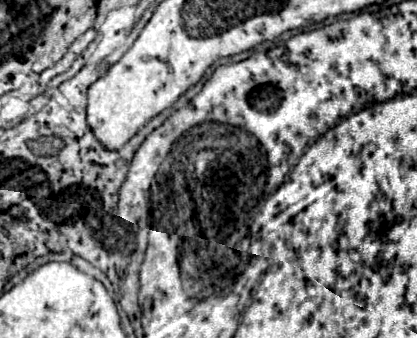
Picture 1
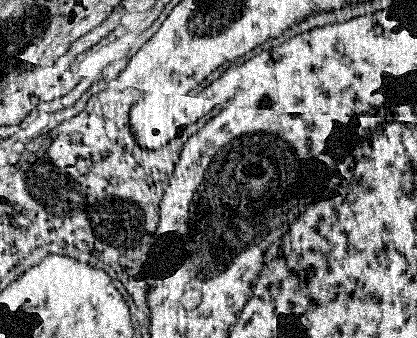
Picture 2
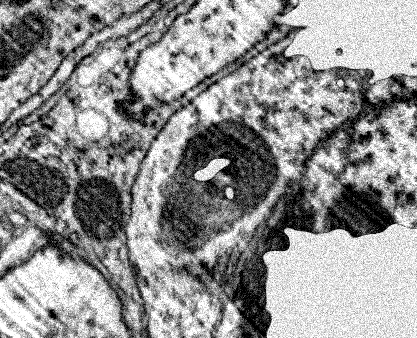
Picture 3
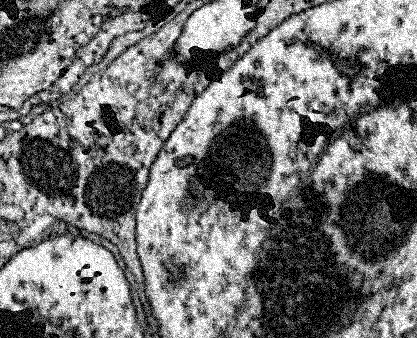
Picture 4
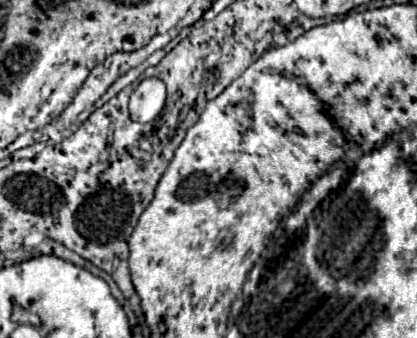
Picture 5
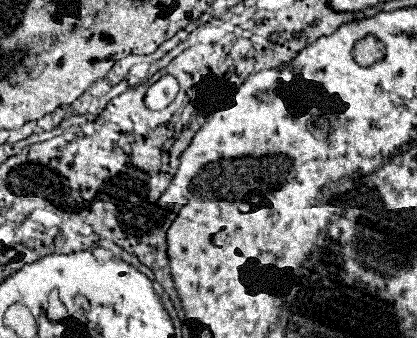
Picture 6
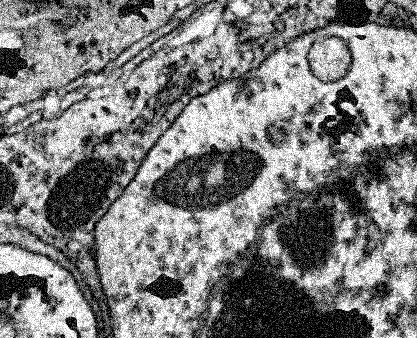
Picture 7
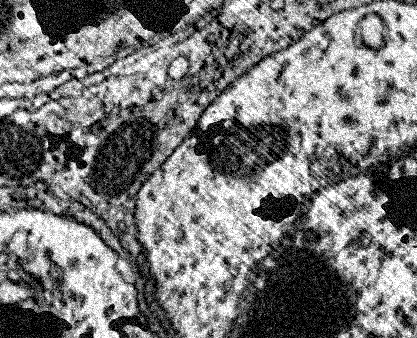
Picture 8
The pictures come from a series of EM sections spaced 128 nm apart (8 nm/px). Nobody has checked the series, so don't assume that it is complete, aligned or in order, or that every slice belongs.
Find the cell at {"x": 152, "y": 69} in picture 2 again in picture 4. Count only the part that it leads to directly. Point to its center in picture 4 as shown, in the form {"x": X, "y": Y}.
{"x": 221, "y": 24}

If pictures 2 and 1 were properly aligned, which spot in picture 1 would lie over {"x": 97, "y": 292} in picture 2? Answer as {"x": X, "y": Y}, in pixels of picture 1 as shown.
{"x": 94, "y": 295}

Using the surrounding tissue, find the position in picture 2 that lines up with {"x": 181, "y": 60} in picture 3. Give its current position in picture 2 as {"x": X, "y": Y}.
{"x": 181, "y": 56}

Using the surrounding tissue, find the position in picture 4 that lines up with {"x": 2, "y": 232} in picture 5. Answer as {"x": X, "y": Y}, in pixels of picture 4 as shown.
{"x": 13, "y": 212}

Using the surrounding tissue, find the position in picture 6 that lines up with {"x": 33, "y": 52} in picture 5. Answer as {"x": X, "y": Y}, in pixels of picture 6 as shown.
{"x": 48, "y": 43}

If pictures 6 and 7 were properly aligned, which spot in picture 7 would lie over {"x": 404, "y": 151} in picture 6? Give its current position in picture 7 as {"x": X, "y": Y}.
{"x": 362, "y": 161}

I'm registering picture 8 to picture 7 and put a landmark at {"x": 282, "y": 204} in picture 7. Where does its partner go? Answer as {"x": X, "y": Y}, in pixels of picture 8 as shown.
{"x": 321, "y": 177}

